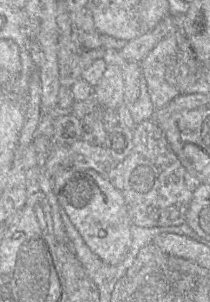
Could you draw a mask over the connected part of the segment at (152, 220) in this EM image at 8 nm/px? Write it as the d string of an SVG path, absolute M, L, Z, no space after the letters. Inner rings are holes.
M145 120L136 125L133 132L133 148L129 156L118 163L112 176L113 185L125 198L132 224L150 228L186 223L193 192L185 185L185 167L156 121Z

